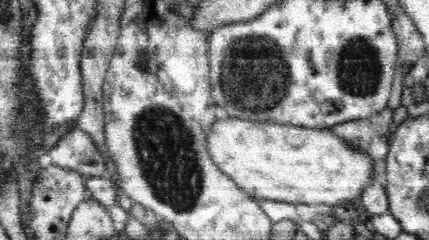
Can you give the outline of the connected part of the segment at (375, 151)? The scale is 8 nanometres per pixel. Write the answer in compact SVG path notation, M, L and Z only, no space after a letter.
M386 107L368 119L358 119L337 124L330 128L348 147L354 147L360 154L370 155L372 161L383 161L389 151L388 134L394 111Z

